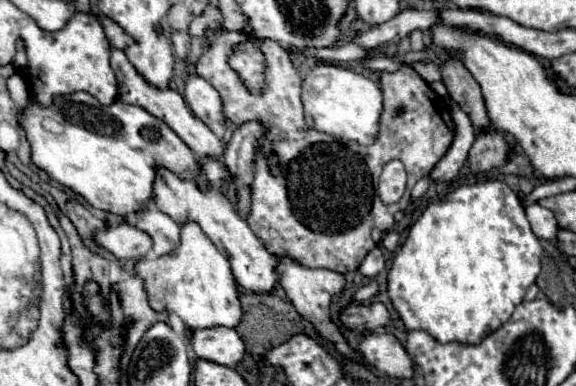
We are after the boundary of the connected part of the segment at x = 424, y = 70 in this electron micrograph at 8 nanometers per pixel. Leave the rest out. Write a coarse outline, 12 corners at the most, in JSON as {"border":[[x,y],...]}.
{"border":[[417,61],[415,69],[427,83],[441,79],[433,61]]}

